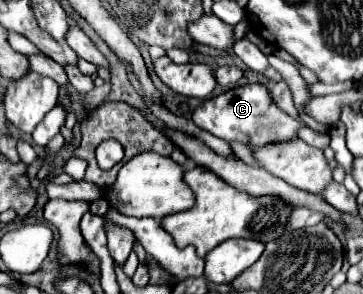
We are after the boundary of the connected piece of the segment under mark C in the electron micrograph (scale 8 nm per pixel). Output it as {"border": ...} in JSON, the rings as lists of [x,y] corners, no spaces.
{"border":[[[250,83],[234,87],[218,97],[204,99],[196,111],[192,113],[192,121],[212,133],[214,137],[220,137],[228,143],[240,141],[250,143],[252,147],[266,147],[266,143],[284,143],[298,137],[298,129],[302,127],[300,121],[292,119],[288,113],[284,113],[270,97],[270,89],[262,83]]]}

